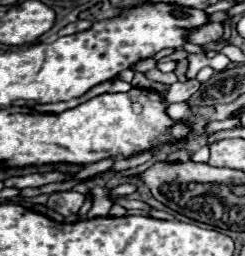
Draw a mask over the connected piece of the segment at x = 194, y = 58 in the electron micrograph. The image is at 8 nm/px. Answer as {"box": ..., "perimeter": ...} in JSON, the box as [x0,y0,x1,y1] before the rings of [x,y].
{"box":[183,42,212,79],"perimeter":[[[186,42],[183,48],[188,53],[189,67],[186,72],[188,79],[195,78],[202,68],[212,66],[212,59],[206,56],[205,49],[202,46]]]}

